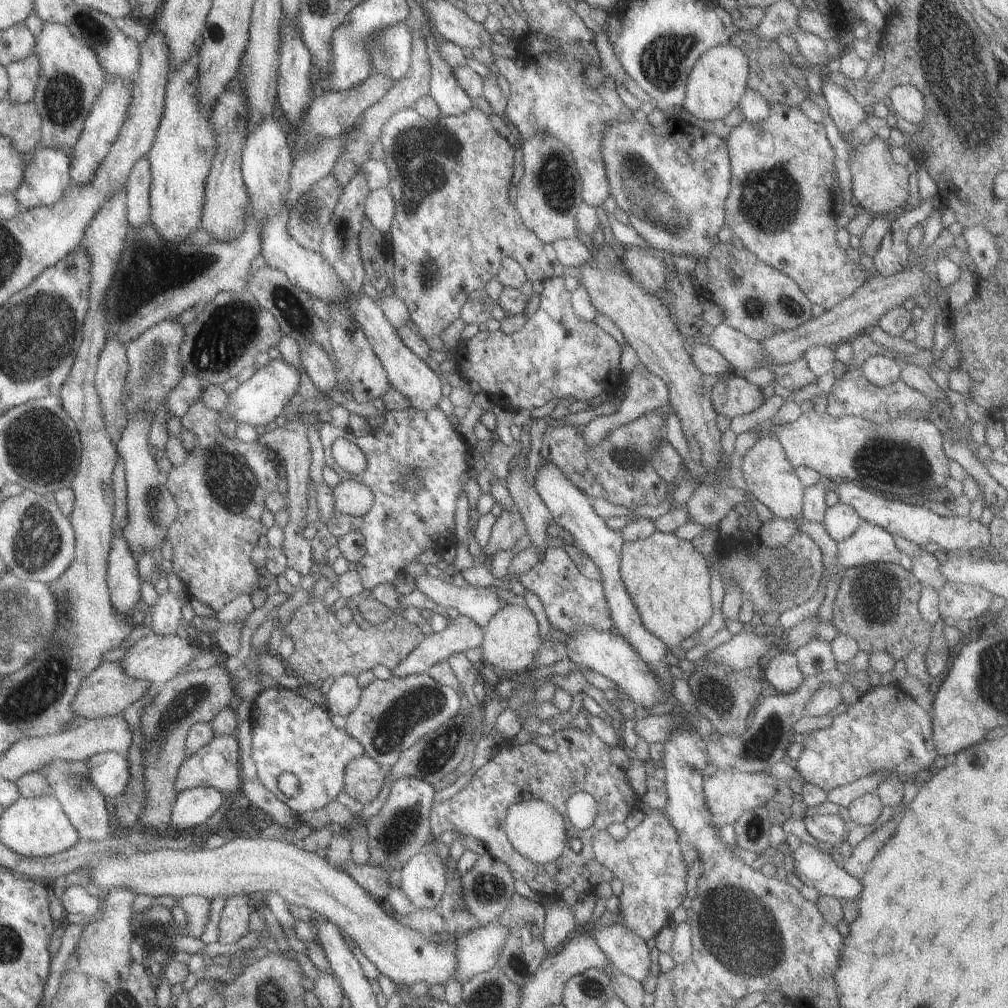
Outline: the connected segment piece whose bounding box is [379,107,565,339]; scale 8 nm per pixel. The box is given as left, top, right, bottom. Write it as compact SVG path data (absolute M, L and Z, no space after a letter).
M414 107L398 110L396 114L391 114L386 120L386 124L382 126L380 131L379 143L382 144L384 150L384 158L382 161L386 162L388 170L390 170L390 192L396 202L396 212L394 220L390 227L390 236L392 236L392 260L394 272L394 284L392 285L395 295L402 300L409 308L410 319L416 328L418 334L423 338L432 338L438 336L443 330L446 330L454 320L460 318L459 312L466 302L466 299L472 292L478 289L484 289L484 286L495 278L501 266L502 259L511 257L518 261L525 270L527 279L534 282L535 280L545 281L549 278L562 277L565 267L557 260L556 252L551 244L544 244L538 240L538 236L534 232L530 232L529 228L522 222L518 210L508 199L508 192L510 192L512 172L514 170L514 152L516 147L510 145L505 137L502 137L492 125L488 116L478 107L472 107L459 115L452 115L449 117L424 118L420 116Z

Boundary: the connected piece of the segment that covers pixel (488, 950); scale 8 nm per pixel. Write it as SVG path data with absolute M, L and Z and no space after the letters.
M486 923L474 930L469 931L462 938L456 939L456 958L458 960L458 968L456 968L455 980L465 982L473 976L481 972L486 972L497 965L498 956L504 948L504 942L508 938L508 928L506 926L498 926L498 924Z

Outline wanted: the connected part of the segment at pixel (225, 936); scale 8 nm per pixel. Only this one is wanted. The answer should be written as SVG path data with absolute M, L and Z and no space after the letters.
M235 894L228 896L225 900L226 905L220 909L218 942L220 944L234 944L250 931L248 919L254 907L249 905L247 894Z

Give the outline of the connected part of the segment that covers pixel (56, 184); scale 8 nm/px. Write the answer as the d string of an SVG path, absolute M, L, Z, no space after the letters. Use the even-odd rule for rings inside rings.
M38 145L29 155L24 180L14 194L25 211L51 205L70 185L70 153Z

